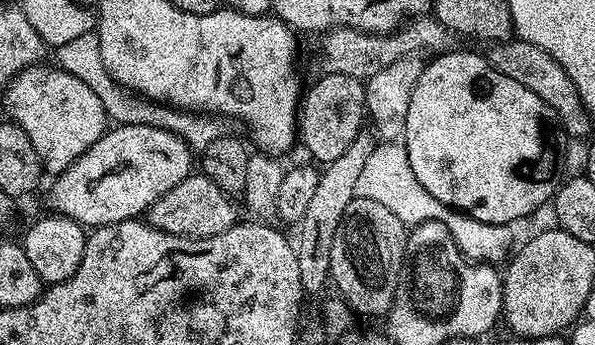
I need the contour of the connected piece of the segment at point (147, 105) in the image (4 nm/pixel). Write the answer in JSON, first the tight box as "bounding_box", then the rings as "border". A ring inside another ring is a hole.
{"bounding_box":[54,31,241,154],"border":[[[91,31],[67,44],[56,47],[54,61],[60,69],[84,80],[85,84],[92,88],[97,98],[101,100],[108,119],[116,125],[132,126],[133,124],[145,124],[147,127],[161,128],[163,131],[171,131],[185,140],[190,149],[201,154],[205,147],[219,138],[232,137],[241,128],[239,119],[224,114],[205,114],[195,111],[182,111],[170,107],[164,103],[155,103],[149,99],[140,98],[138,95],[127,93],[122,86],[117,84],[108,75],[104,66],[103,56],[100,48],[100,38],[96,31]]]}

